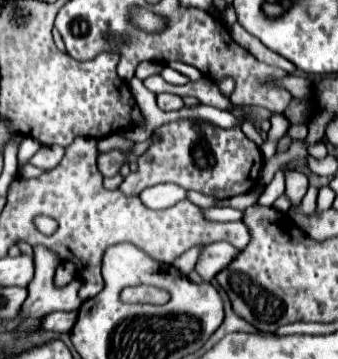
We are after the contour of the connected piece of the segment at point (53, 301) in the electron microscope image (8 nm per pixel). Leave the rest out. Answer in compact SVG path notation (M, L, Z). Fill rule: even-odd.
M34 245L34 267L36 267L36 273L34 273L34 279L28 287L28 299L24 301L24 321L22 325L18 327L20 331L34 331L36 329L36 323L46 315L46 313L52 313L52 311L78 311L80 305L82 305L82 299L78 297L78 291L80 291L81 281L78 278L74 278L68 285L64 287L56 287L54 285L54 271L56 267L62 263L62 259L58 257L56 251L50 251L48 247L44 245Z

